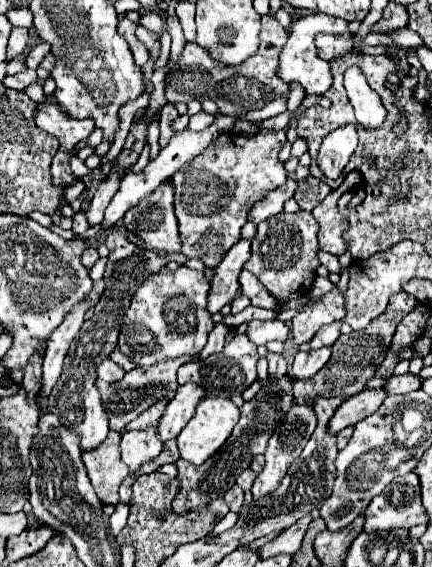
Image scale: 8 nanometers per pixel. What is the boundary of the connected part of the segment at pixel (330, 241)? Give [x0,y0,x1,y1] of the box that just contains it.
[313,174,364,254]

